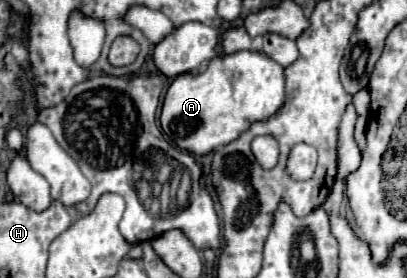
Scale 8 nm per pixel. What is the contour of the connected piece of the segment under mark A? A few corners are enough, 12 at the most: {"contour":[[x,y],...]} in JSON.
{"contour":[[261,51],[175,77],[161,131],[199,157],[269,119],[283,67]]}

